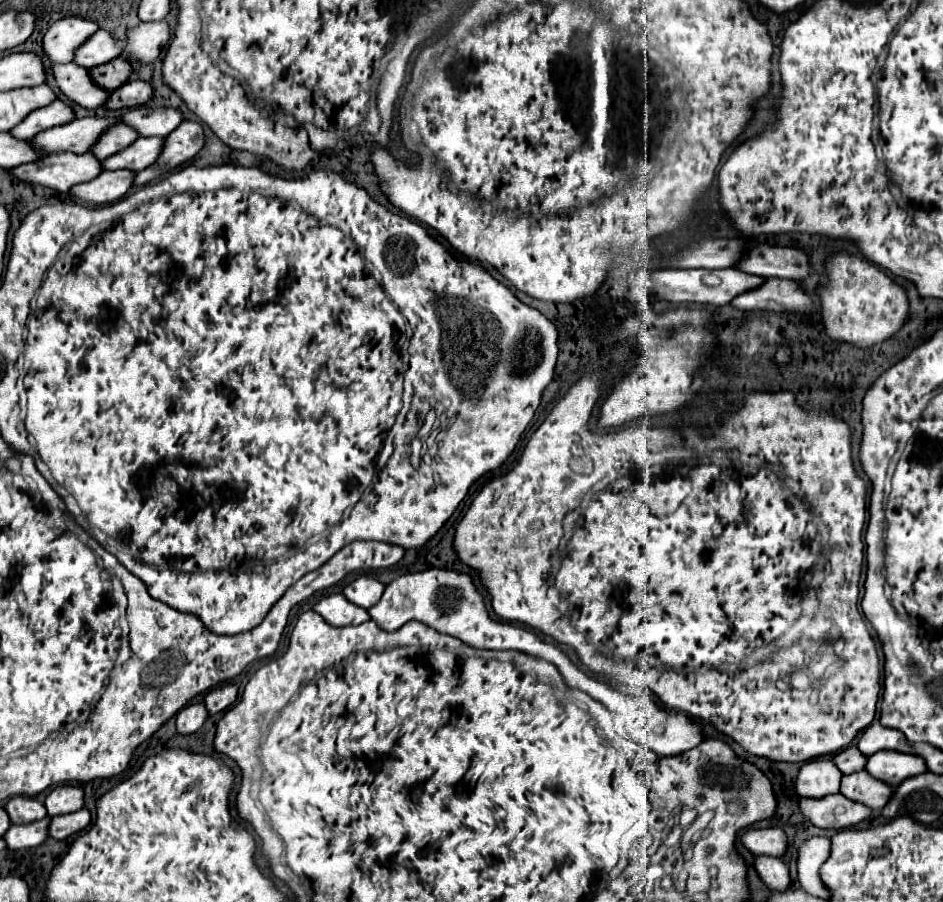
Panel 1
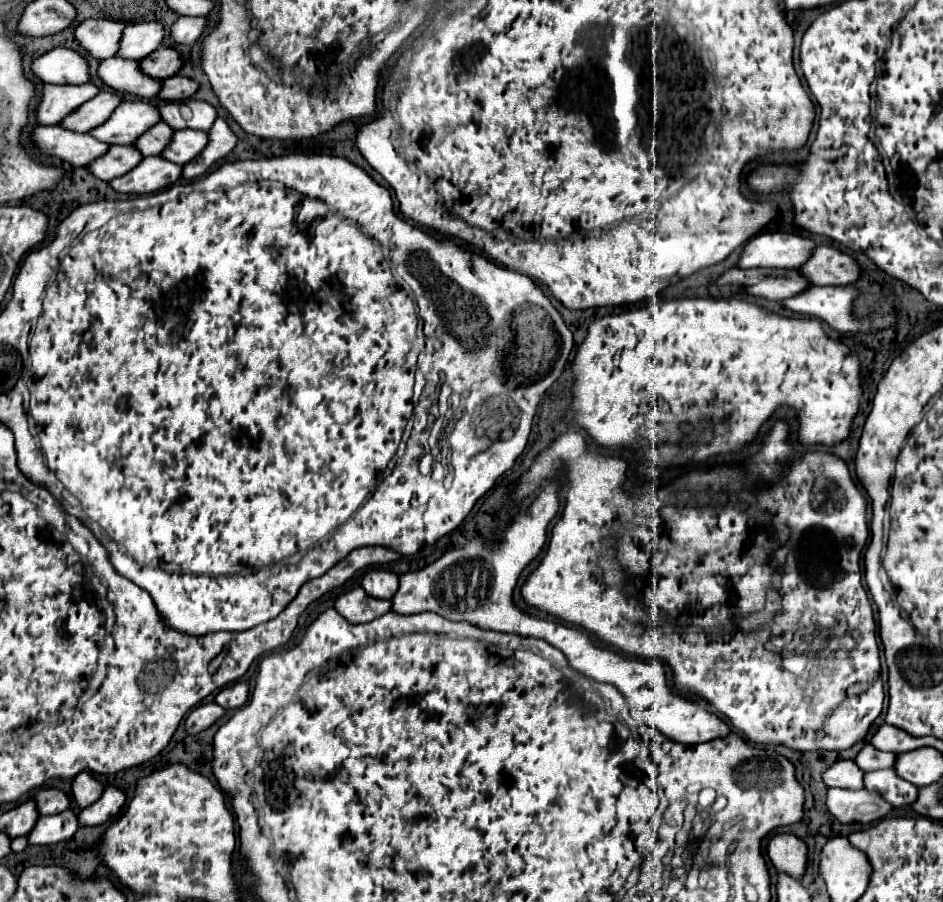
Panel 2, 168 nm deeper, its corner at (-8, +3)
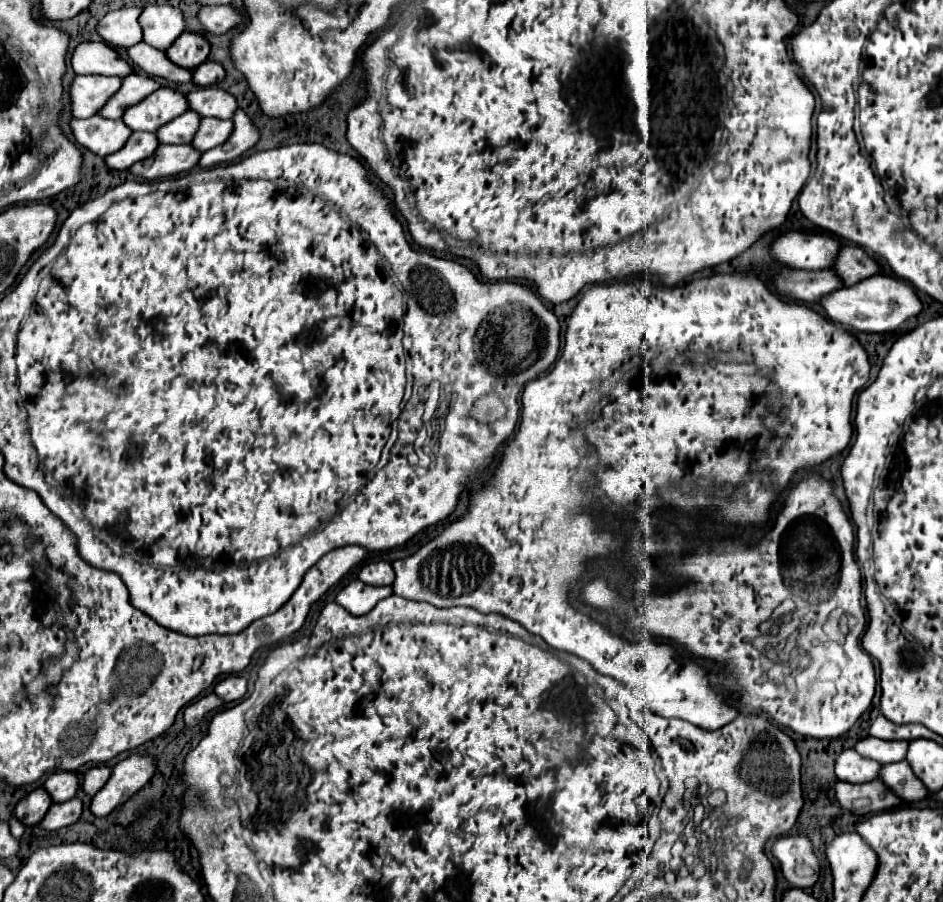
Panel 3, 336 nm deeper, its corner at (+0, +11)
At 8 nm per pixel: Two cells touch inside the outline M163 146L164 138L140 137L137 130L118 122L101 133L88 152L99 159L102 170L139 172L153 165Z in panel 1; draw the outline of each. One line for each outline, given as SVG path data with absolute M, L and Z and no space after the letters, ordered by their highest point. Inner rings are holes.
M118 122L110 125L106 132L101 133L100 138L94 141L94 145L88 152L91 152L101 162L101 160L108 160L108 157L114 153L119 153L122 149L128 148L137 139L137 130L133 130L125 123Z
M140 137L128 148L101 160L102 170L128 169L139 172L153 165L164 146L164 138Z

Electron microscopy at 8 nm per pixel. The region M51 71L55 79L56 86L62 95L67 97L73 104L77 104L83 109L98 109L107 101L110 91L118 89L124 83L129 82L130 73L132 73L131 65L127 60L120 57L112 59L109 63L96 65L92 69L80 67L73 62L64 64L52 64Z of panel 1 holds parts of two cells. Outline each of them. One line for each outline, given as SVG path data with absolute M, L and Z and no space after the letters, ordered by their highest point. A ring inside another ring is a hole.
M120 57L88 70L93 83L106 91L113 91L129 82L130 73L132 73L131 65Z
M73 62L52 64L51 71L62 95L83 109L98 109L107 101L110 91L92 81L89 70Z

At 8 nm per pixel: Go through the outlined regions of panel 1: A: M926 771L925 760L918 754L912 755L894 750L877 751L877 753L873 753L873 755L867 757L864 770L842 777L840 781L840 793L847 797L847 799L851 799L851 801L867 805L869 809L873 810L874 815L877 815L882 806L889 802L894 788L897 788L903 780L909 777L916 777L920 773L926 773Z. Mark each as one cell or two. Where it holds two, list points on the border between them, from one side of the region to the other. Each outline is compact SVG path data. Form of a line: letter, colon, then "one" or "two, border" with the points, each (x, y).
A: two, border (864, 770), (875, 778), (883, 780), (893, 788)

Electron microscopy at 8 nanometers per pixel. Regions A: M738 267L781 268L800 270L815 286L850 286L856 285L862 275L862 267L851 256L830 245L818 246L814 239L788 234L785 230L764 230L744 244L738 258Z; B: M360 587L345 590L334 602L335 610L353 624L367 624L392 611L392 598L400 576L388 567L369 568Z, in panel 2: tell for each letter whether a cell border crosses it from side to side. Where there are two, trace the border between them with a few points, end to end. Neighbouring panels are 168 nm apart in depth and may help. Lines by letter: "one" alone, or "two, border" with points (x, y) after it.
A: two, border (818, 246), (809, 255), (800, 269)
B: two, border (361, 586), (368, 595), (391, 599)

